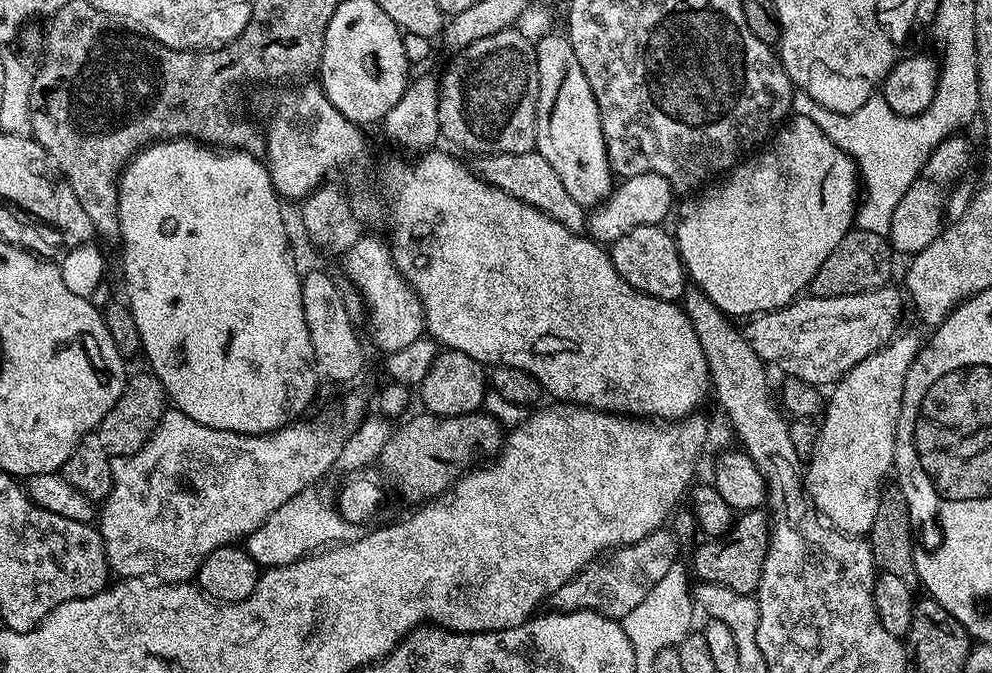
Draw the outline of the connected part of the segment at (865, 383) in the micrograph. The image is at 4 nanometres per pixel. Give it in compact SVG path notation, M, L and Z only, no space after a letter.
M903 332L893 336L885 348L878 349L870 354L870 358L858 362L858 366L854 366L836 381L831 389L832 397L827 397L826 407L819 421L820 437L806 464L804 483L808 497L816 505L816 511L821 517L837 532L843 532L846 536L864 538L869 535L874 526L874 518L877 517L881 489L896 463L896 427L902 410L902 390L906 374L922 347L922 340L914 333Z

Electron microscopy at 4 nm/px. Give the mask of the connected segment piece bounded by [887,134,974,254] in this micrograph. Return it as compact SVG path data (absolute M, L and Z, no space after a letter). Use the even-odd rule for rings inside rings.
M960 134L949 136L947 140L943 140L932 151L926 166L922 166L922 170L918 174L918 178L910 186L910 190L906 190L902 202L898 202L898 206L894 210L892 225L887 235L887 239L897 253L908 252L907 254L915 254L923 250L925 243L938 238L938 234L949 223L950 218L961 216L966 210L966 206L972 201L974 191L972 148L962 137L963 135Z

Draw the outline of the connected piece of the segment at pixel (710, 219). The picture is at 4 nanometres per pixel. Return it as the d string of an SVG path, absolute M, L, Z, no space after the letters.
M793 115L787 123L775 129L774 135L759 151L741 159L735 168L716 183L708 186L713 186L713 188L705 187L685 199L689 200L680 208L680 217L676 220L674 235L676 249L680 252L687 279L704 292L706 298L710 298L710 302L714 302L714 306L718 306L718 310L722 310L729 318L737 318L736 316L751 318L762 312L773 312L779 308L785 308L792 303L811 285L814 274L818 274L818 266L822 266L822 262L826 262L830 250L834 250L834 246L838 246L838 242L842 242L842 238L854 227L858 203L856 163L841 148L834 146L834 142L830 142L830 138L826 138L826 134L822 134L822 130L818 130L818 126L814 126L814 122L810 122L810 118Z

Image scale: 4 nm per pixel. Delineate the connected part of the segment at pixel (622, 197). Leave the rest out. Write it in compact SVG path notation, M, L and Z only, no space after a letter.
M653 172L621 179L607 200L588 212L587 235L601 246L610 246L622 234L630 234L634 226L663 225L672 208L672 196L672 183Z

